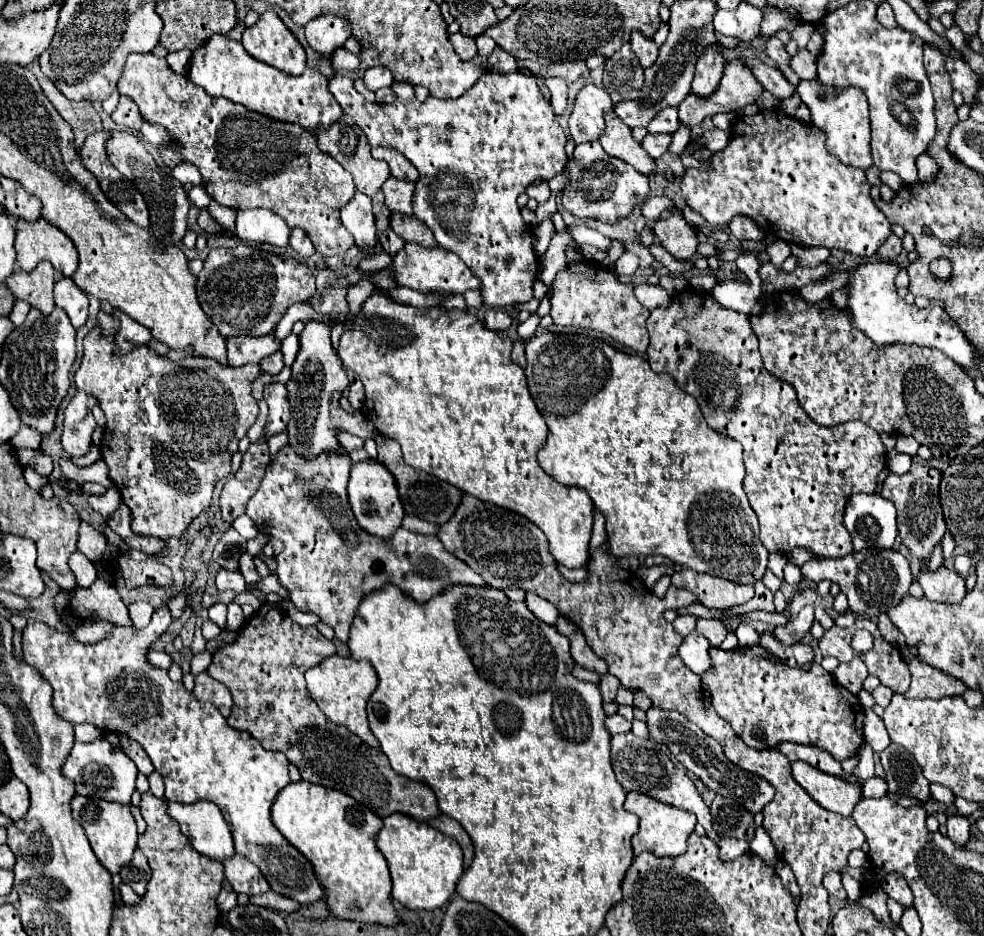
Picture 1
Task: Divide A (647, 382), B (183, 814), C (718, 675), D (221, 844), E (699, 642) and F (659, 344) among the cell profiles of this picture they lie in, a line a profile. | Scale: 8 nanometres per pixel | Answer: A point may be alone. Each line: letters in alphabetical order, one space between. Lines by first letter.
A
B D
C
E
F

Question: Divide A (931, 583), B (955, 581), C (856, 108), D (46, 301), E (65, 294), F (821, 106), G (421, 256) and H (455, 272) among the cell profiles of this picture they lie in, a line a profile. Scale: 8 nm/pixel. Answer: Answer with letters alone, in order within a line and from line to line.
A B
C F
D
E
G H

